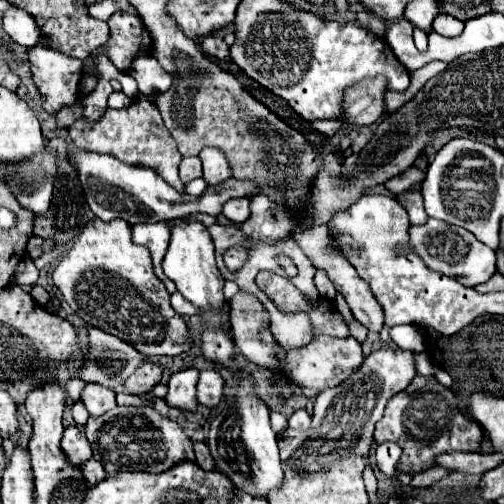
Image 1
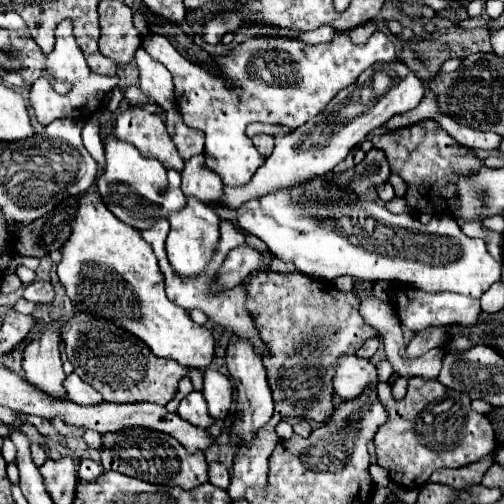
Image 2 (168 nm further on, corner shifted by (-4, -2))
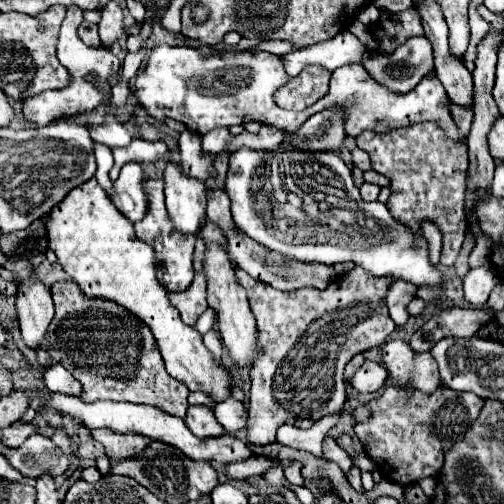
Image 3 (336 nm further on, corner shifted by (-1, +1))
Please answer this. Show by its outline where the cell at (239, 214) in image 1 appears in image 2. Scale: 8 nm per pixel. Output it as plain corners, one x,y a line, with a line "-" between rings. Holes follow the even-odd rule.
312,179
298,187
246,201
236,213
238,225
244,231
260,237
276,257
292,261
298,271
308,277
330,281
340,275
350,275
370,283
392,281
414,285
424,291
454,291
474,299
480,299
480,295
500,279
500,263
494,261
492,255
486,251
486,243
482,239
466,237
448,213
434,215
428,225
422,225
416,217
408,213
394,215
388,209
376,205
372,199
364,199
338,187
326,185
324,179
-
442,257
448,257
448,263
444,263

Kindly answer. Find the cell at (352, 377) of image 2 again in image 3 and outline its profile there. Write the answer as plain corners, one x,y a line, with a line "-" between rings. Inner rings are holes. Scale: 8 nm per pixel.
365,362
357,372
355,376
351,378
351,388
361,392
361,394
367,394
367,392
377,392
381,390
385,384
387,384
387,370
377,364
377,362

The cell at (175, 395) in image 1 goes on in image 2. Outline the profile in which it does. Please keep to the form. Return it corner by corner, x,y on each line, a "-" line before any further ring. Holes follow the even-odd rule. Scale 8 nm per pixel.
192,391
188,393
180,405
178,405
178,415
182,419
186,419
188,423
196,425
196,427
210,427
212,425
212,417
208,415
208,409
206,409
206,401
204,401
204,395
200,391

